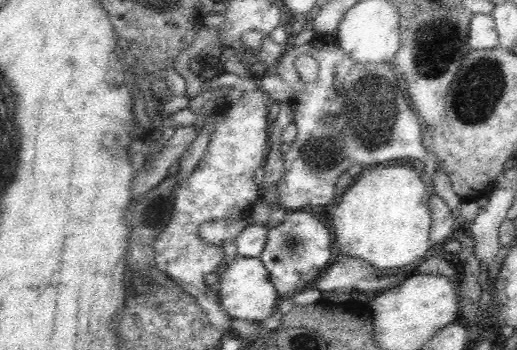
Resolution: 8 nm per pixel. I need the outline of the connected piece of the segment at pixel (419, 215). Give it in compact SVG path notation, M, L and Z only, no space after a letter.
M376 164L365 168L337 203L331 226L334 227L333 237L342 251L348 257L355 257L375 269L398 269L404 265L418 262L431 247L429 231L431 228L431 213L429 210L429 197L426 192L424 180L416 169L410 167L388 164Z

